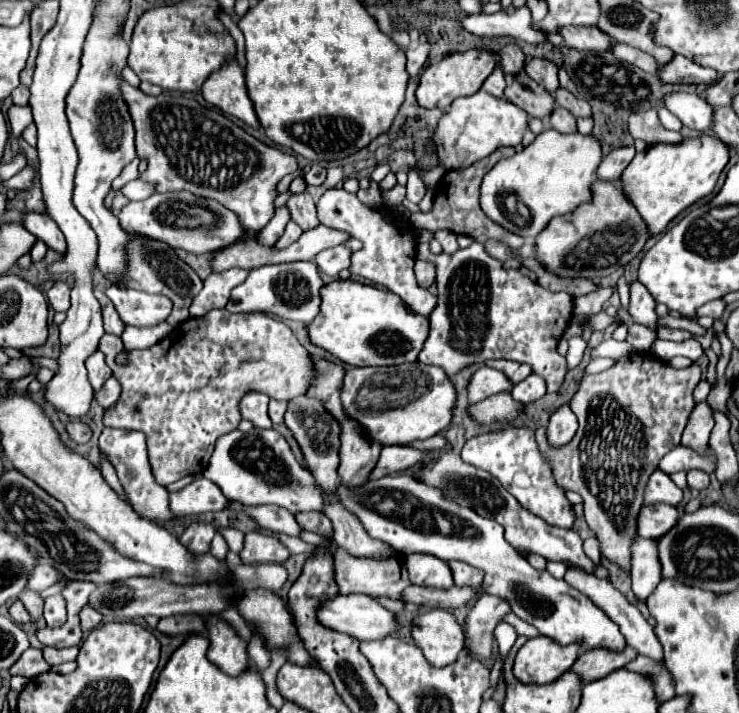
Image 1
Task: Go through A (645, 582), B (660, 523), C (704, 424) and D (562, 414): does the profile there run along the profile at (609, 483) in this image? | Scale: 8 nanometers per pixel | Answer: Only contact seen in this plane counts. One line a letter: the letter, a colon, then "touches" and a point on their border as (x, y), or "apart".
A: touches (630, 552)
B: touches (636, 520)
C: touches (686, 422)
D: touches (560, 446)

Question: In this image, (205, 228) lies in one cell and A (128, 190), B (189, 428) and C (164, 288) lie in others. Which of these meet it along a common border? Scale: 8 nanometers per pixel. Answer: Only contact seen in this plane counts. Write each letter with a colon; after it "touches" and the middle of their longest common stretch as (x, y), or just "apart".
A: touches (143, 199)
B: apart
C: touches (154, 240)

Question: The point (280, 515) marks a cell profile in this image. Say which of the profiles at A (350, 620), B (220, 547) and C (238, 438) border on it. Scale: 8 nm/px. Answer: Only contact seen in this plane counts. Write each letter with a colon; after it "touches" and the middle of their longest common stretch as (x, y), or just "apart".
A: apart
B: apart
C: touches (264, 504)

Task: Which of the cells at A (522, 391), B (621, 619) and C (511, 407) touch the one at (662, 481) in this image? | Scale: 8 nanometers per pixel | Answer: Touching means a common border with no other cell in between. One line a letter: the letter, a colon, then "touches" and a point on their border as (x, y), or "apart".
A: apart
B: apart
C: apart

